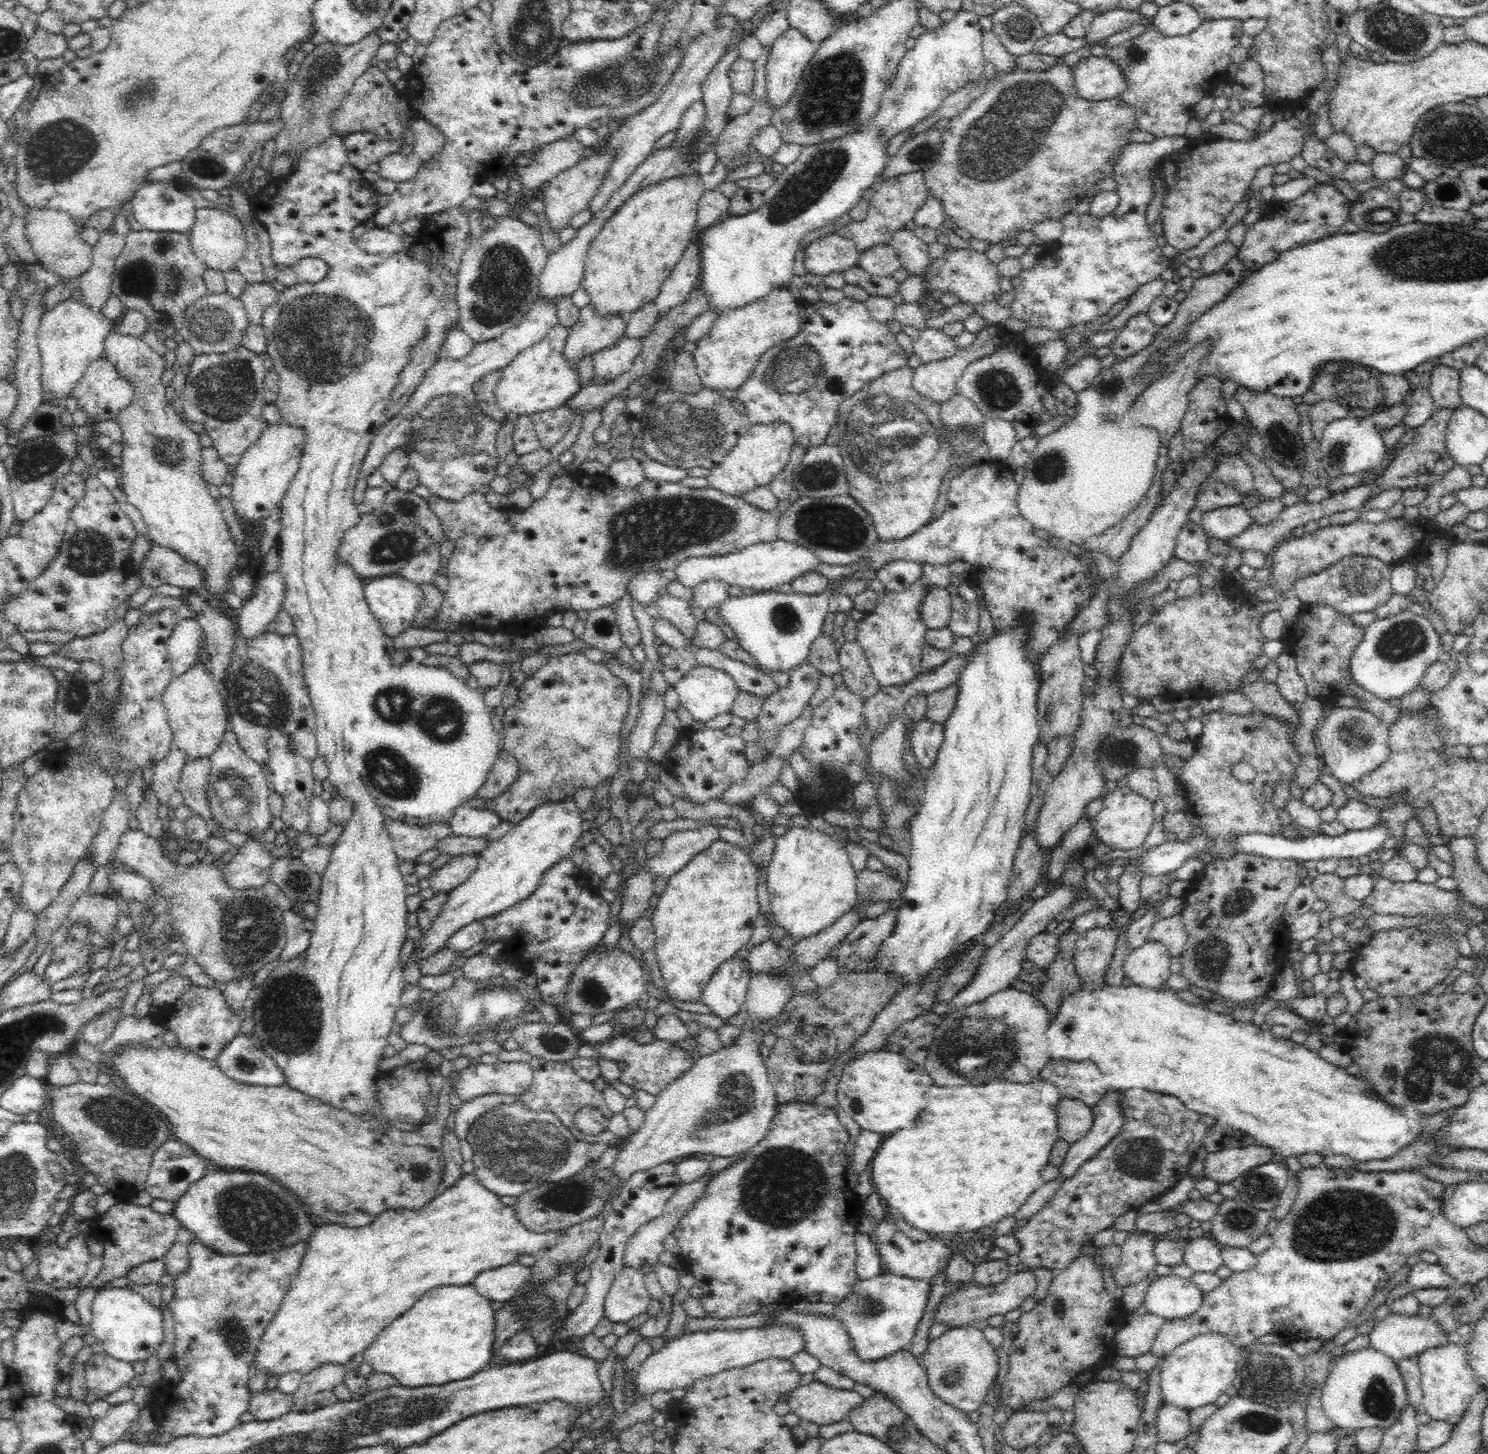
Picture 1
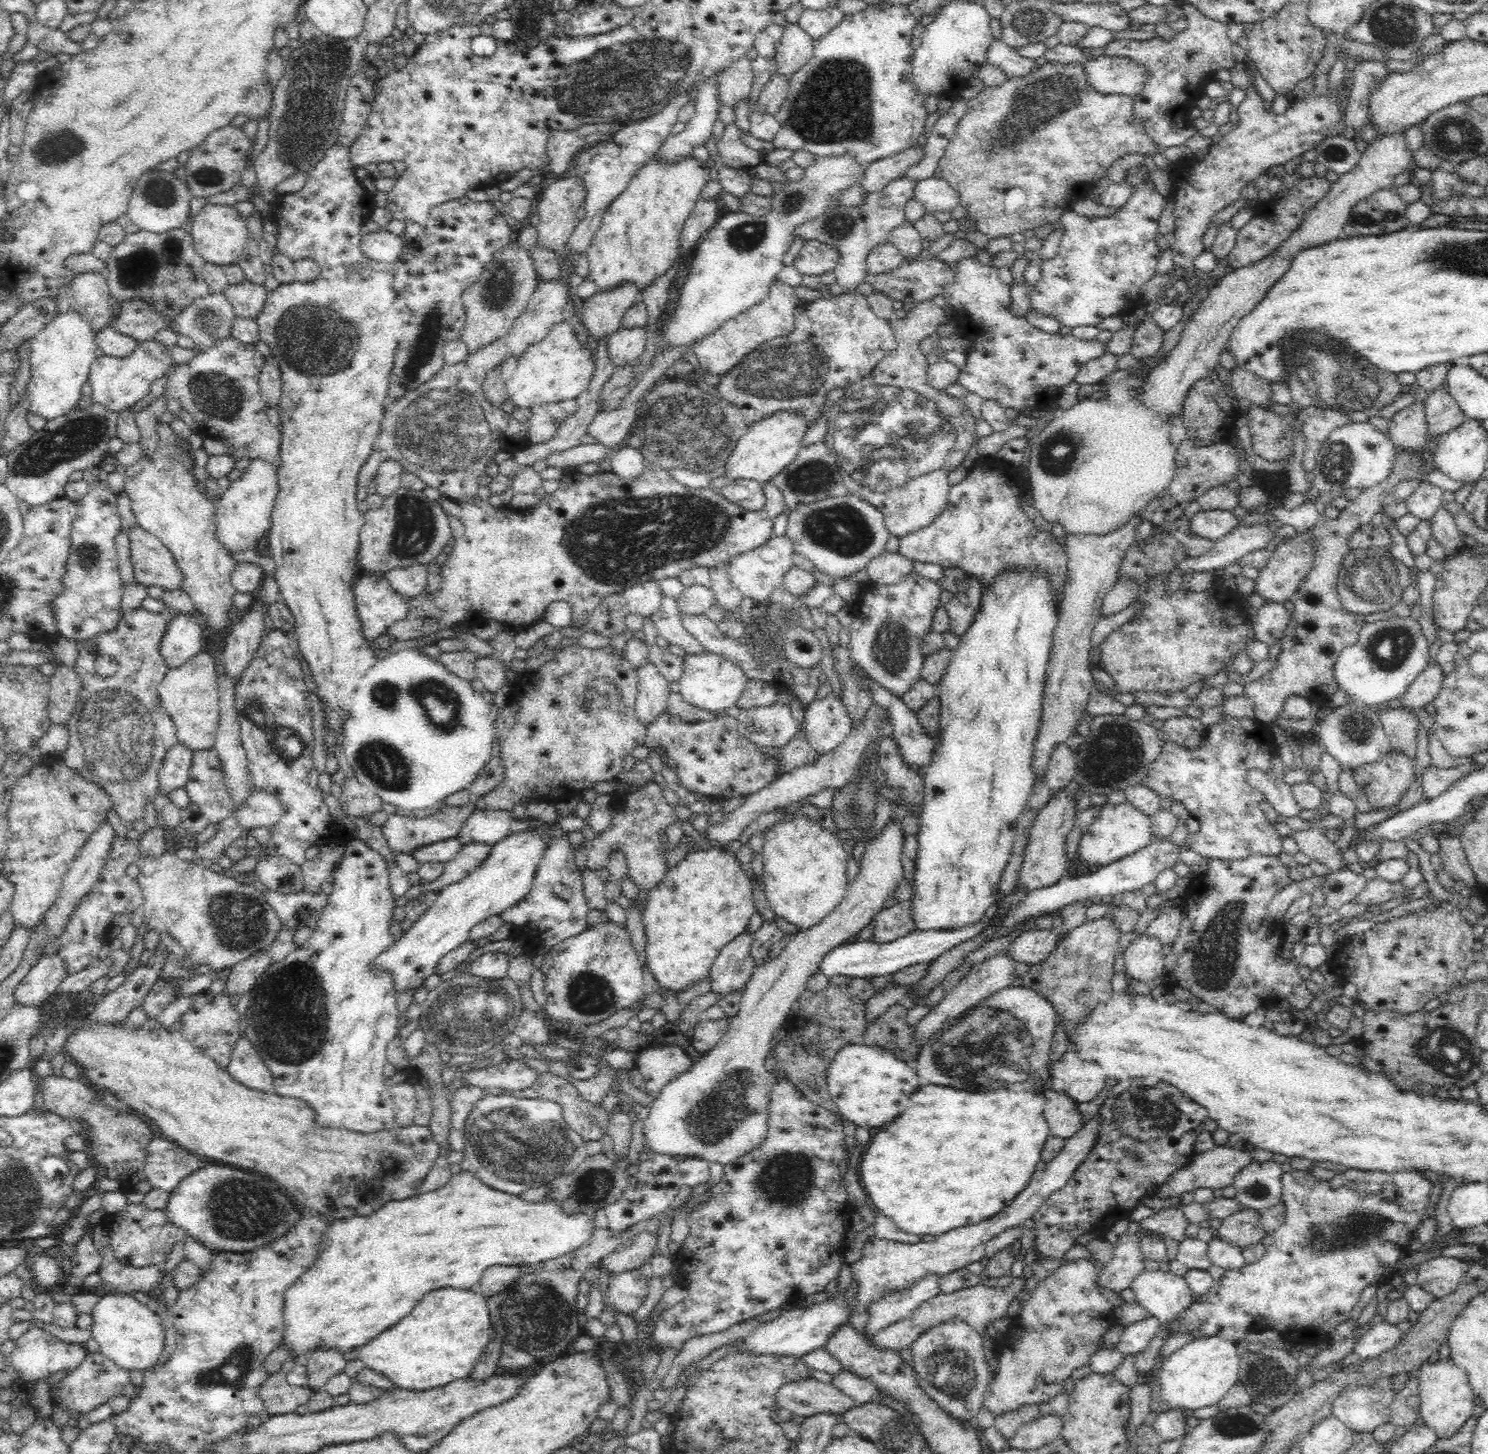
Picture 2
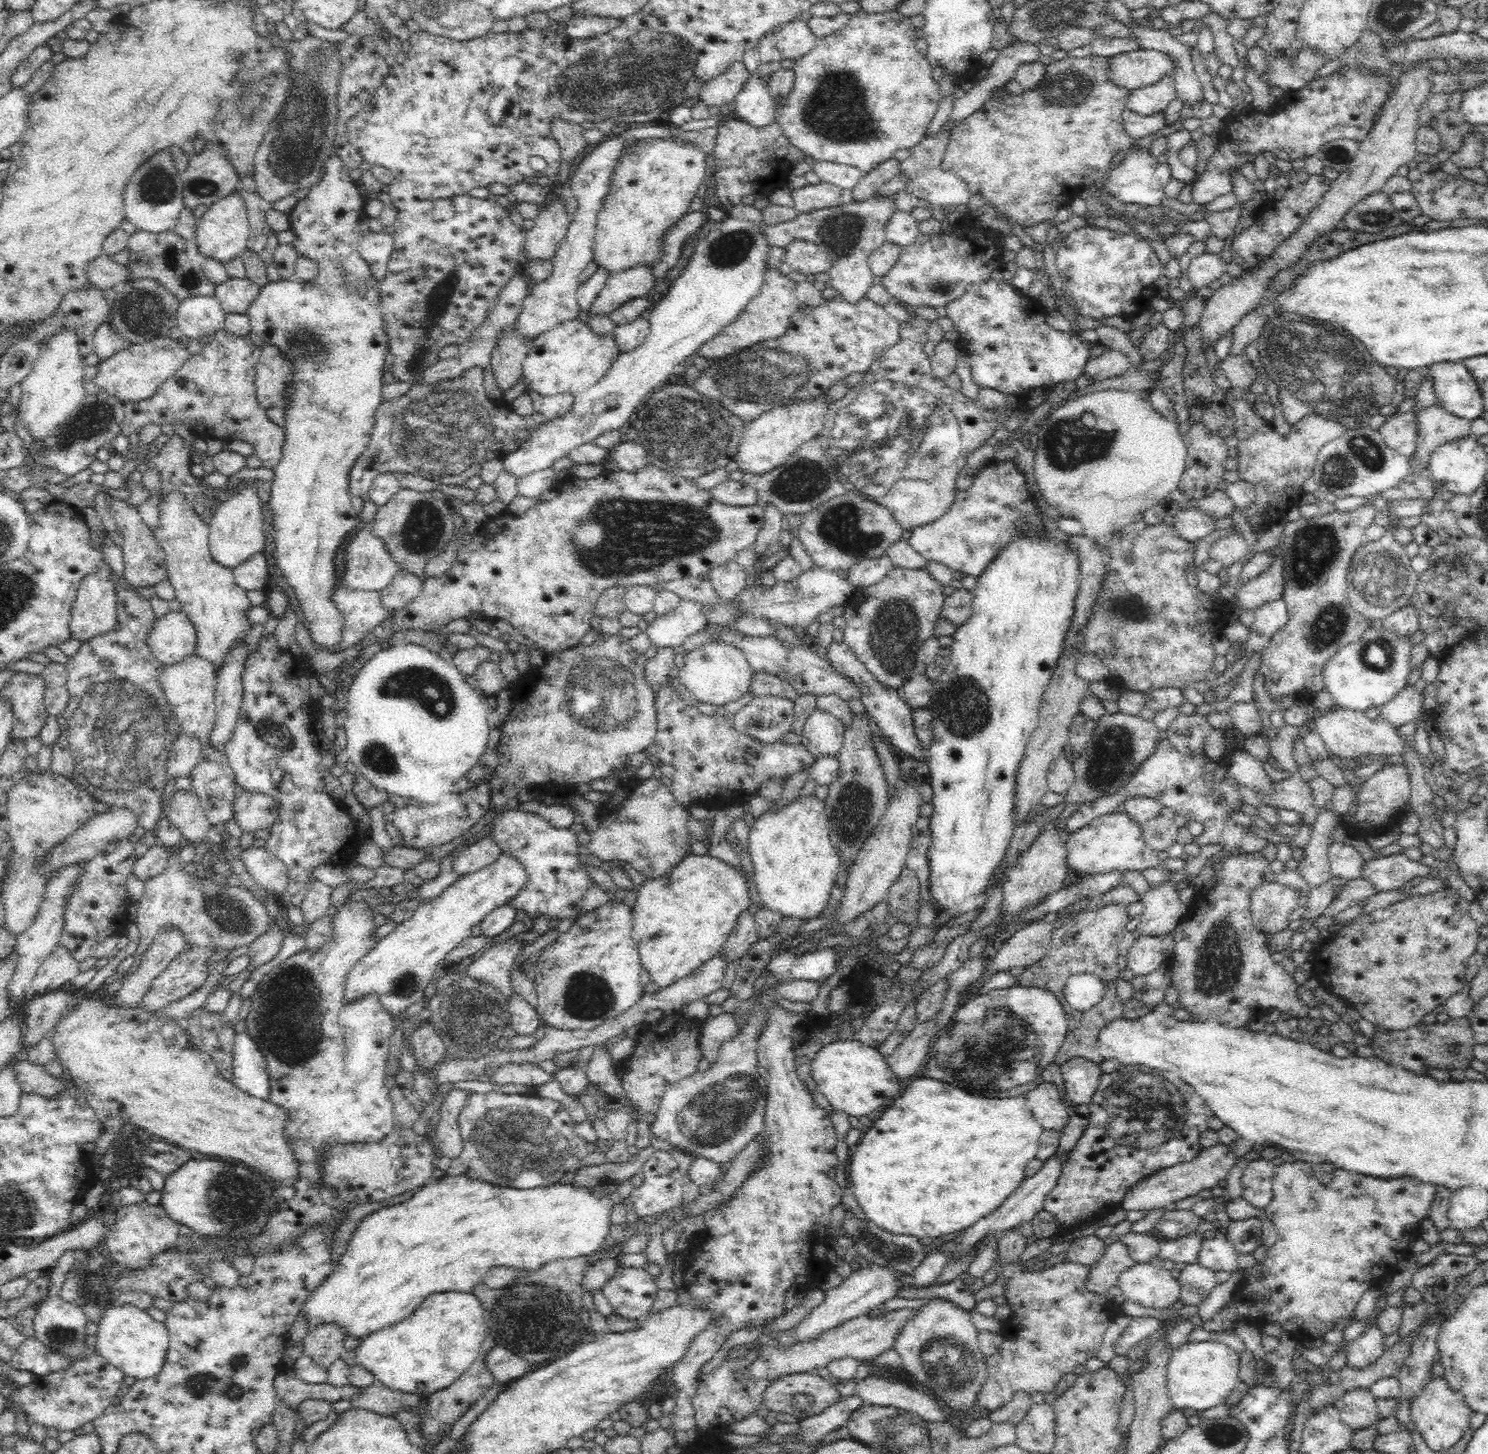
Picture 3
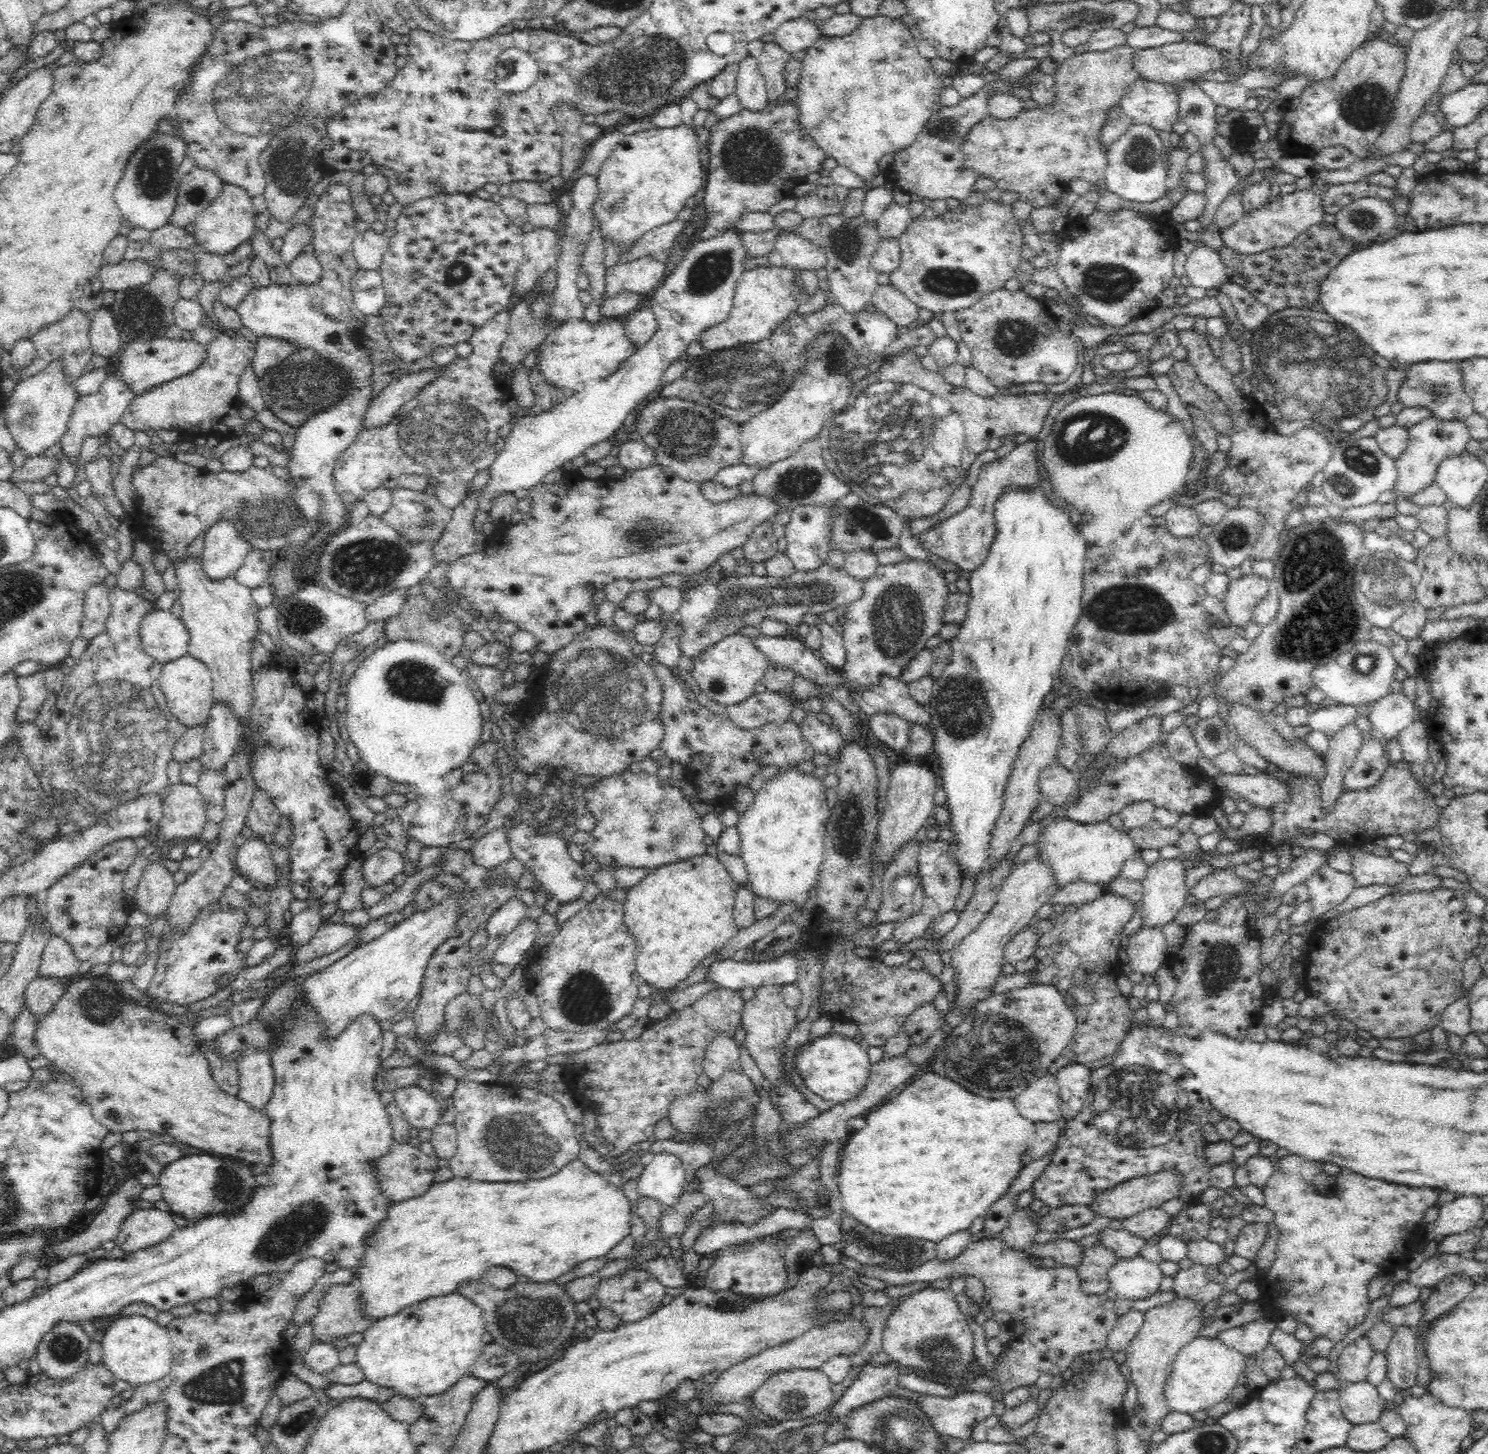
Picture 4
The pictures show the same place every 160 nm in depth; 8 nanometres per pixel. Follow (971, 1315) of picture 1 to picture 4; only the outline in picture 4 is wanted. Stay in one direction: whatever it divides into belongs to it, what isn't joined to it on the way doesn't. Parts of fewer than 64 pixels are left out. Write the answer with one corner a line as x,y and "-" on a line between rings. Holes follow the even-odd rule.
856,1317
842,1320
842,1322
814,1326
814,1328
810,1328
810,1331
804,1333
798,1339
775,1348
762,1350
762,1352
758,1352
758,1354
731,1366
728,1370
722,1371
716,1382
710,1384
713,1400
723,1402
723,1404
746,1402
747,1396
753,1394
773,1374
791,1368
820,1369
822,1363
832,1357
838,1355
849,1356
858,1352
870,1334
864,1321
856,1319

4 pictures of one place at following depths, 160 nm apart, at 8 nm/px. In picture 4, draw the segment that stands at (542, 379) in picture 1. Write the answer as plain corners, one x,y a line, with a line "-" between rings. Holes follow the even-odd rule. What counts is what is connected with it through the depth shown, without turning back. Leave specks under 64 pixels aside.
583,318
568,319
558,328
550,329
538,347
536,366
545,382
574,392
582,391
590,381
614,375
618,366
639,348
626,337
623,320
617,318
605,318
597,323

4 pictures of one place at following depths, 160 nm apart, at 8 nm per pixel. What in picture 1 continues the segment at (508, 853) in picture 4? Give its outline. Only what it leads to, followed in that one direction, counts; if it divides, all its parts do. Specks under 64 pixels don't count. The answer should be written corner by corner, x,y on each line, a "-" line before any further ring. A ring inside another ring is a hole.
476,853
453,856
443,868
429,875
429,887
434,893
449,893
476,870
478,858

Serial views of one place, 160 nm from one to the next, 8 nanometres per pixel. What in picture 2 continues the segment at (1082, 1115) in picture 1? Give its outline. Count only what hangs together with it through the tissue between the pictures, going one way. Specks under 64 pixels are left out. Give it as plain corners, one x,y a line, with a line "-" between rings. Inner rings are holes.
1049,1086
1042,1090
1042,1097
1046,1099
1043,1114
1050,1130
1049,1135
1064,1140
1074,1137
1083,1128
1082,1116
1076,1110
1077,1104

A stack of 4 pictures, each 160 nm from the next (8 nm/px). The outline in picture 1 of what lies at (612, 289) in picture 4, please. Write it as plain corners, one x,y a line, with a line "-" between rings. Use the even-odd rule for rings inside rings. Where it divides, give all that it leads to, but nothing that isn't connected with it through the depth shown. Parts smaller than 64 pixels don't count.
592,303
580,309
578,322
569,328
564,359
576,365
582,356
612,346
625,334
626,317
602,316

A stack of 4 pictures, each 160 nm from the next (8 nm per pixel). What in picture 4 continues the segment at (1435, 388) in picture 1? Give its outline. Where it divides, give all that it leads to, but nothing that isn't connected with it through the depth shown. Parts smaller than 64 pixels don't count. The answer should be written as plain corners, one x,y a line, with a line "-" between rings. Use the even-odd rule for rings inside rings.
1434,416
1424,418
1422,422
1414,424
1407,431
1409,443
1406,450
1395,460
1397,479
1393,486
1396,496
1404,498
1406,502
1410,496
1418,494
1420,490
1428,488
1432,482
1435,482
1435,472
1440,462
1450,456
1460,456
1466,451
1466,444
1471,439
1465,421
1436,420

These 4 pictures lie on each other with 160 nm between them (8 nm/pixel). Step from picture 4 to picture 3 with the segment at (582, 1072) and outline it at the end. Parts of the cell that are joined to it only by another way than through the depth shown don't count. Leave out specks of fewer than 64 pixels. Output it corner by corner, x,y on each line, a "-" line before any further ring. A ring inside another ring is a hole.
708,1005
708,1015
702,1020
691,1020
682,1011
663,1015
658,1019
646,1019
641,1025
644,1030
640,1036
635,1036
635,1049
626,1060
626,1068
622,1074
621,1086
626,1098
618,1100
622,1103
621,1110
604,1112
602,1115
605,1126
612,1134
609,1150
605,1154
607,1162
624,1164
631,1157
628,1145
631,1142
631,1130
634,1124
645,1120
646,1114
658,1113
664,1094
670,1086
677,1084
684,1078
693,1076
698,1070
700,1060
703,1058
698,1040
702,1024
712,1016
724,1013
722,1005

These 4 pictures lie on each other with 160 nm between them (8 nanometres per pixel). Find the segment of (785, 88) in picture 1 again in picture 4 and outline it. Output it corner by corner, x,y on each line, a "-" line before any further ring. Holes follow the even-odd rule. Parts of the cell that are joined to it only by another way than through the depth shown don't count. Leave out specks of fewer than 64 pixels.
798,17
781,24
769,38
792,54
809,49
820,35
820,29
815,22
806,17

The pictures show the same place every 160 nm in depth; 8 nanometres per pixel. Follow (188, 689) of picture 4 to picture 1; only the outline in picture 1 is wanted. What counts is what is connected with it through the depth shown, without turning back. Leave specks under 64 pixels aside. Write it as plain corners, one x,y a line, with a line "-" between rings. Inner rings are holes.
200,662
180,676
173,675
161,699
166,707
169,726
173,733
172,744
183,750
188,758
209,757
224,738
229,715
208,665

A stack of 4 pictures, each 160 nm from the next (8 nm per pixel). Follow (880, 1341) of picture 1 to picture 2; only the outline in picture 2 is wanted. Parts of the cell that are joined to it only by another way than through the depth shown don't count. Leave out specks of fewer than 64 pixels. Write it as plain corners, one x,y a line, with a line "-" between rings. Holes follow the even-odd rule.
928,1273
925,1279
916,1282
904,1292
890,1292
876,1302
870,1302
865,1309
869,1316
864,1332
868,1336
881,1331
881,1328
906,1318
920,1304
938,1295
938,1275

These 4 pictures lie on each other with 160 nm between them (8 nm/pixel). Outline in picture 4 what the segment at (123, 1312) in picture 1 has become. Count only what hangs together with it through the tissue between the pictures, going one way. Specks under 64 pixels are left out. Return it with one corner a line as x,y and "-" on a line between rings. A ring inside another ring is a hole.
120,1315
114,1318
104,1331
101,1344
103,1361
114,1378
124,1380
134,1387
160,1380
170,1372
173,1358
170,1334
166,1327
161,1327
145,1316

